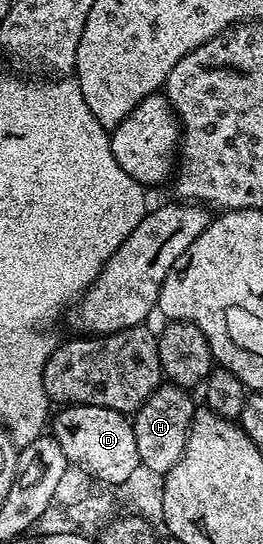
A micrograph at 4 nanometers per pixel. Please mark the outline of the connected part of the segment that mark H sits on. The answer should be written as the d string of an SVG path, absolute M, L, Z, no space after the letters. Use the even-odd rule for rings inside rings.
M161 384L136 411L132 427L134 440L138 440L141 466L166 475L170 468L174 468L174 464L178 464L186 448L192 418L198 409L197 403L192 403L192 398L188 394L191 393L185 387Z

